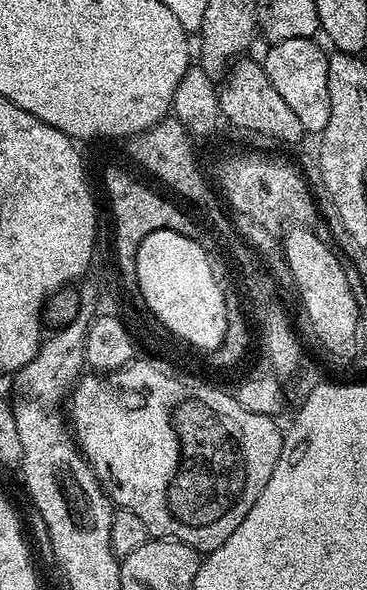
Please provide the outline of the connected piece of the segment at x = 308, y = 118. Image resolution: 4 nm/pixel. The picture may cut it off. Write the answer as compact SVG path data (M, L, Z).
M299 38L298 40L282 40L269 45L267 54L262 59L262 65L266 76L270 76L270 84L278 91L278 96L290 104L290 112L302 120L305 131L309 135L319 136L324 133L326 120L330 120L330 92L328 91L328 54L319 46L319 41L310 38Z

